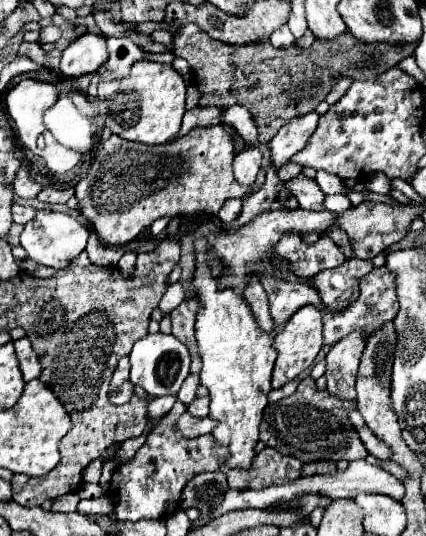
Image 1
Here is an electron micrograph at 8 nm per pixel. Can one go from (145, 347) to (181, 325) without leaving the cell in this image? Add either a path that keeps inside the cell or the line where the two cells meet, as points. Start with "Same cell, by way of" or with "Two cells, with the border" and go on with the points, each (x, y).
Two cells, with the border (171, 333), (174, 334), (174, 336), (176, 336), (176, 338), (178, 338), (180, 342), (183, 342), (188, 347), (191, 358), (189, 373)

